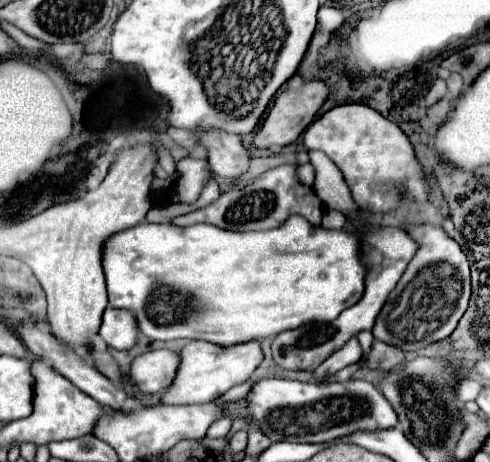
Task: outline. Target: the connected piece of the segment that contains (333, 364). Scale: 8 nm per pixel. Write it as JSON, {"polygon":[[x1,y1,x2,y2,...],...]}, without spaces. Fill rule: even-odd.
{"polygon":[[352,337,342,349,338,349,336,353,332,353,322,365,318,365,318,367,314,369,314,373,320,375,320,377,322,377,322,375,336,373,336,371,340,371,340,369,344,369,344,367,348,367,348,365,352,365,352,363,358,363,360,357,362,357,362,347,360,347,358,339]]}

